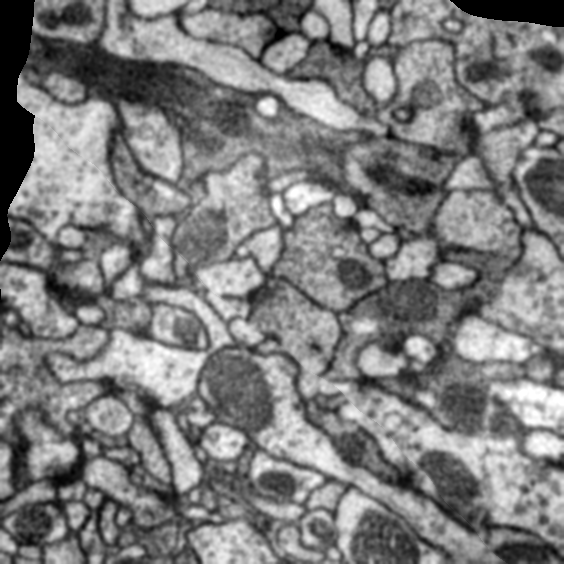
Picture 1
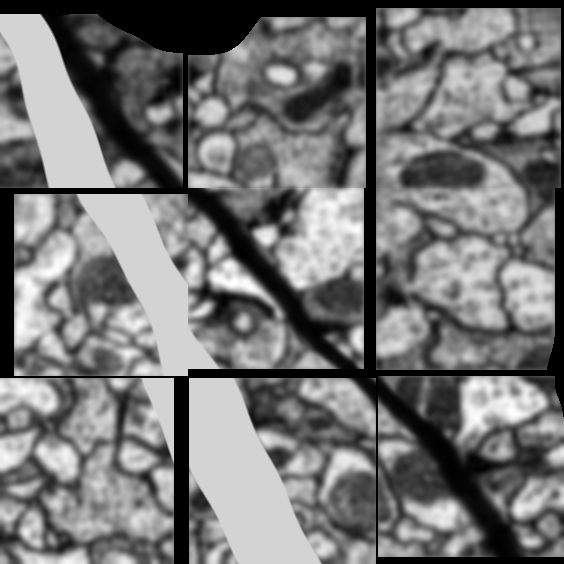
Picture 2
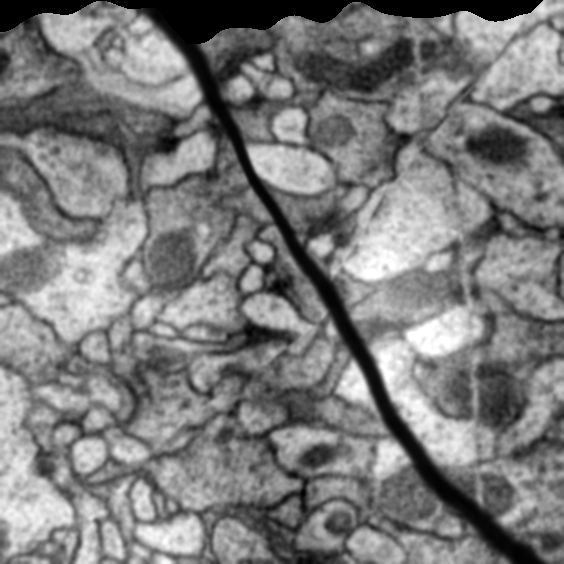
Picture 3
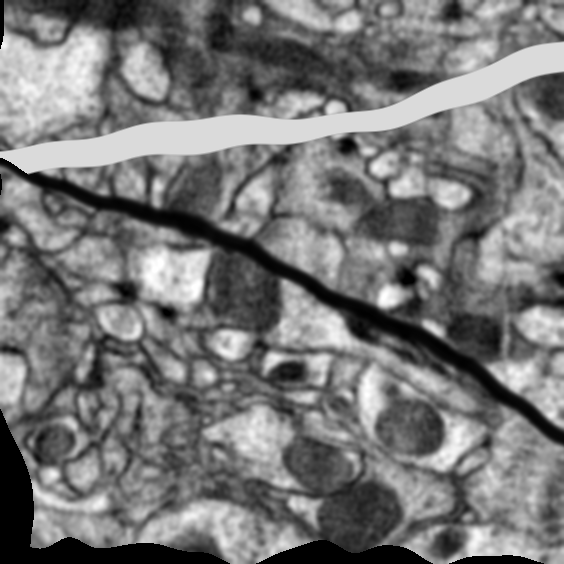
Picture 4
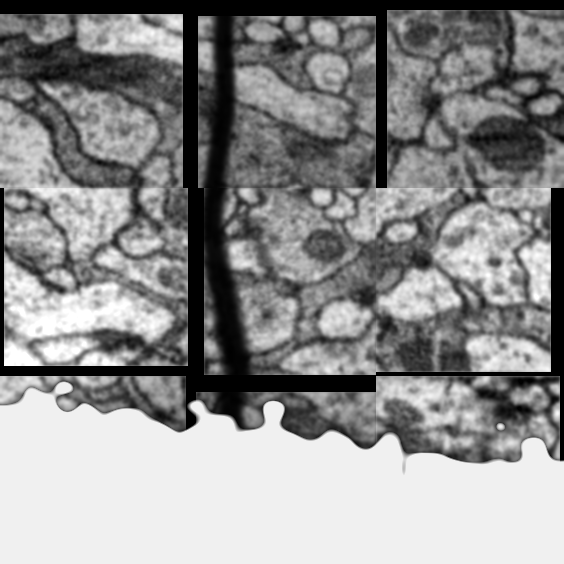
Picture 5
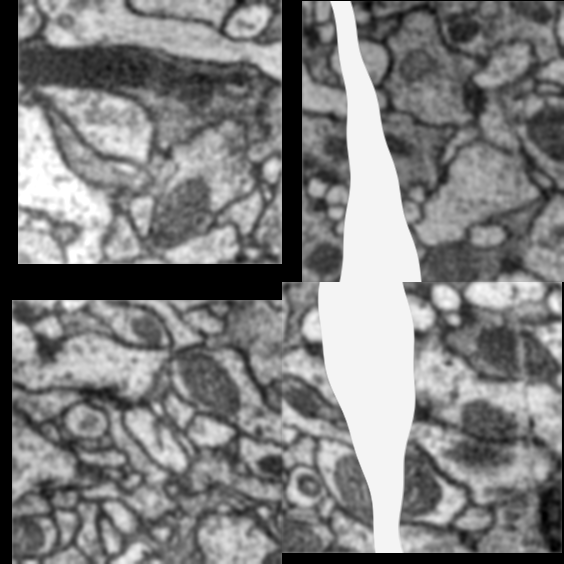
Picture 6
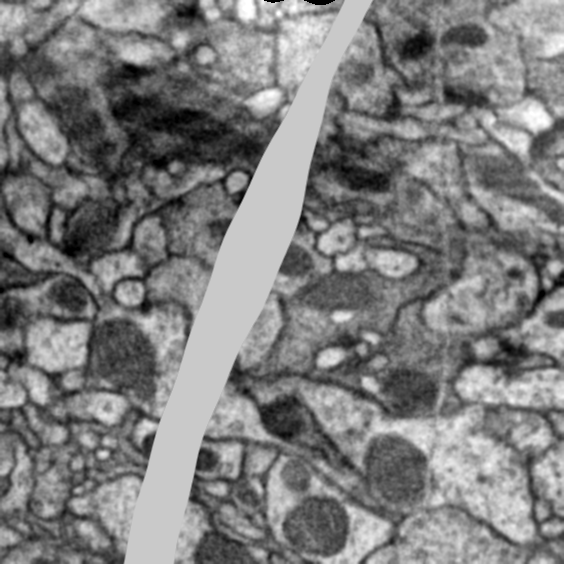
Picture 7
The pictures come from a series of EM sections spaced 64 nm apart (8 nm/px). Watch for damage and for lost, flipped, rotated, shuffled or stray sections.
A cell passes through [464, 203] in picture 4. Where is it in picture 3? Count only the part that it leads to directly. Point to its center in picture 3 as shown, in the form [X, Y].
[439, 263]

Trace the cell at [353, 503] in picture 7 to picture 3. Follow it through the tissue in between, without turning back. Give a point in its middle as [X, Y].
[403, 486]

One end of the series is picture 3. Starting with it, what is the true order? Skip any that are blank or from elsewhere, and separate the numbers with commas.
3, 2, 5, 6, 1, 4, 7

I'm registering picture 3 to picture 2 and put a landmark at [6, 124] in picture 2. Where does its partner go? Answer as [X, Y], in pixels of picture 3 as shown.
[93, 96]

